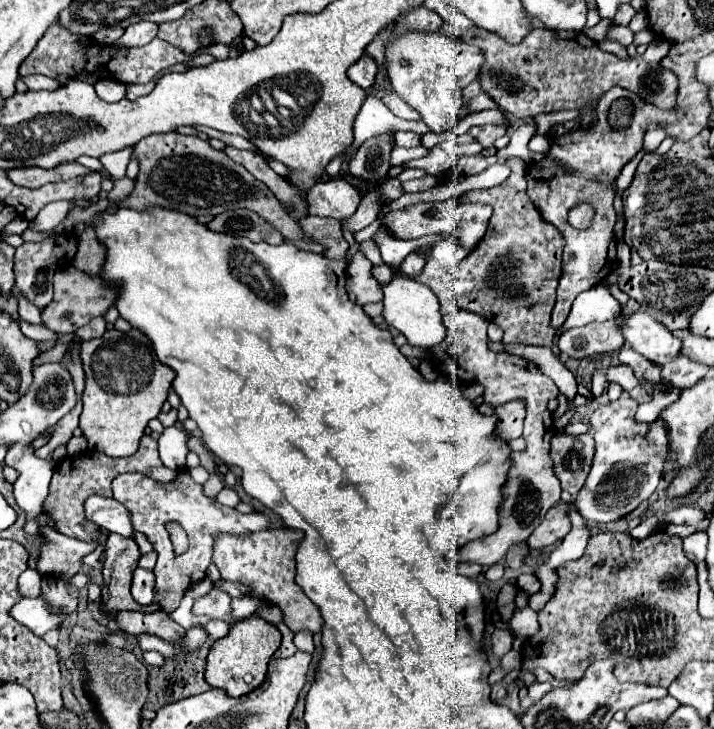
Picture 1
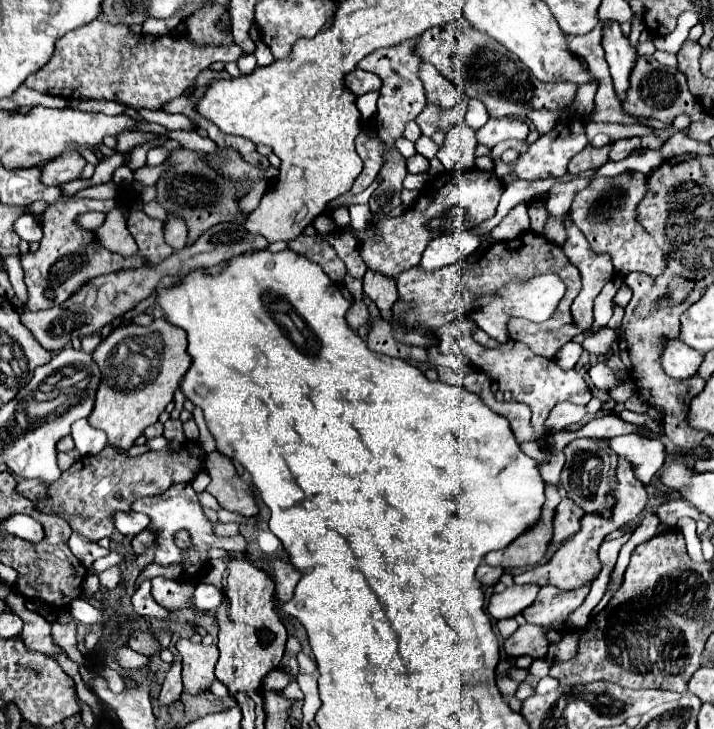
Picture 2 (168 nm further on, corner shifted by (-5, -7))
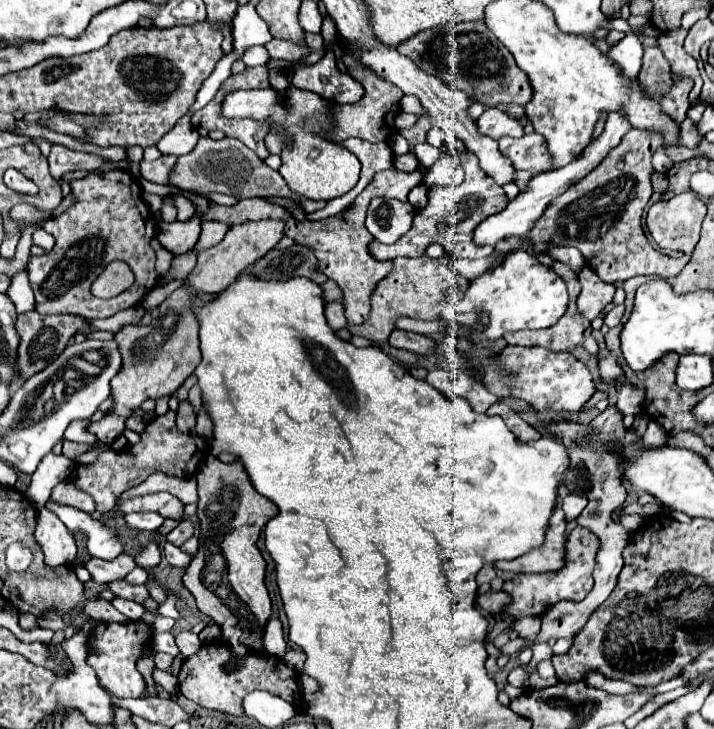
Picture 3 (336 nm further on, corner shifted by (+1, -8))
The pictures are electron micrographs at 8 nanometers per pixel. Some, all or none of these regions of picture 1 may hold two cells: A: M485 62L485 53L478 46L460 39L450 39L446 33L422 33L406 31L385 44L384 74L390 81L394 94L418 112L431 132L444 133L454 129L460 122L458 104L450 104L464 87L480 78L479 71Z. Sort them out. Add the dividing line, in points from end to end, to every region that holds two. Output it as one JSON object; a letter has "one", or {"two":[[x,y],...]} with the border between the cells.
{"A":"one"}

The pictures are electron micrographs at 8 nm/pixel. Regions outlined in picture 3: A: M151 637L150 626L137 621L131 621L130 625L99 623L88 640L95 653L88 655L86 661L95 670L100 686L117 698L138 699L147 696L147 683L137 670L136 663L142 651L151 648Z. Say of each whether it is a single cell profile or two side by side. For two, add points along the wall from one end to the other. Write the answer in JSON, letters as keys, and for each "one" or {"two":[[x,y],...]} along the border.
{"A":"one"}

